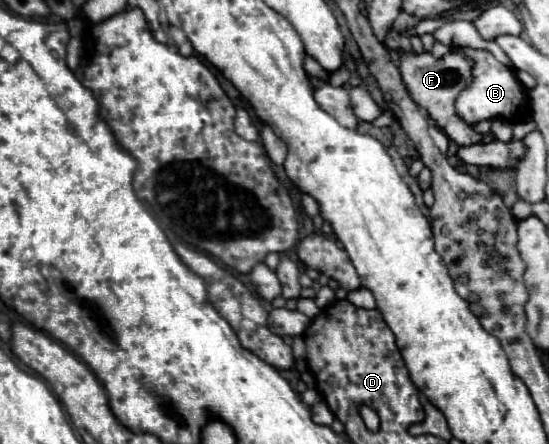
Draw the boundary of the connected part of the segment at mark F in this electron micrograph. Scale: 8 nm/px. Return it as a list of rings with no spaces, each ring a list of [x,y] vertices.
[[[449,50],[447,54],[443,54],[441,58],[435,58],[433,54],[429,52],[421,52],[421,54],[401,54],[401,64],[399,64],[399,70],[401,70],[401,76],[403,76],[403,82],[409,90],[409,96],[421,106],[427,110],[427,114],[435,120],[435,124],[449,136],[449,140],[457,142],[459,146],[471,146],[471,144],[477,144],[481,142],[483,134],[479,134],[475,130],[473,124],[467,124],[459,114],[457,114],[457,108],[455,108],[455,100],[457,96],[467,88],[471,86],[471,70],[473,70],[473,60],[467,58],[465,54],[457,52],[457,50]]]

